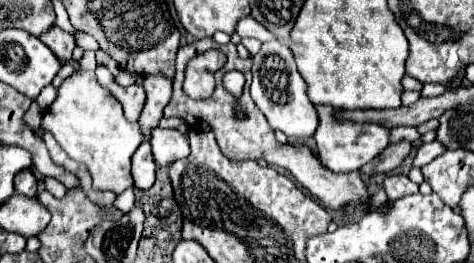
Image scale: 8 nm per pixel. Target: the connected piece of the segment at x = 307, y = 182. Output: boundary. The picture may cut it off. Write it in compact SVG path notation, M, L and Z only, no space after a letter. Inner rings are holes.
M212 37L208 39L202 39L202 41L196 41L192 45L184 45L178 49L178 55L176 55L176 77L174 77L174 91L172 91L172 97L168 101L168 105L164 107L164 117L182 117L186 119L186 123L192 127L192 129L210 129L214 135L216 135L216 141L222 149L222 153L232 159L232 161L242 161L242 159L250 159L250 161L258 161L258 159L264 159L268 165L276 165L276 167L282 167L286 171L290 171L296 181L306 187L310 191L310 195L322 205L326 207L328 211L346 211L346 209L360 209L364 213L372 213L372 211L378 211L378 213L388 213L390 209L390 203L384 203L382 207L374 207L370 203L370 193L368 193L368 187L366 183L360 179L360 173L358 171L352 171L352 173L332 173L328 169L324 169L318 161L316 155L312 155L312 151L306 147L306 145L280 145L274 137L274 131L272 127L268 125L266 117L256 109L256 103L250 99L250 67L252 67L252 61L250 59L240 59L238 51L236 51L236 45L234 43L228 43L228 45L218 45ZM208 49L220 49L226 53L228 57L228 63L224 69L220 69L216 73L216 91L210 99L204 99L204 101L194 101L190 97L184 95L182 91L182 83L184 83L184 69L188 65L188 61ZM232 69L238 69L244 73L246 77L246 89L242 93L242 97L234 97L232 93L228 93L222 85L222 77L224 73L232 71ZM236 105L240 105L240 109L246 113L246 119L236 119L234 117L234 109Z

